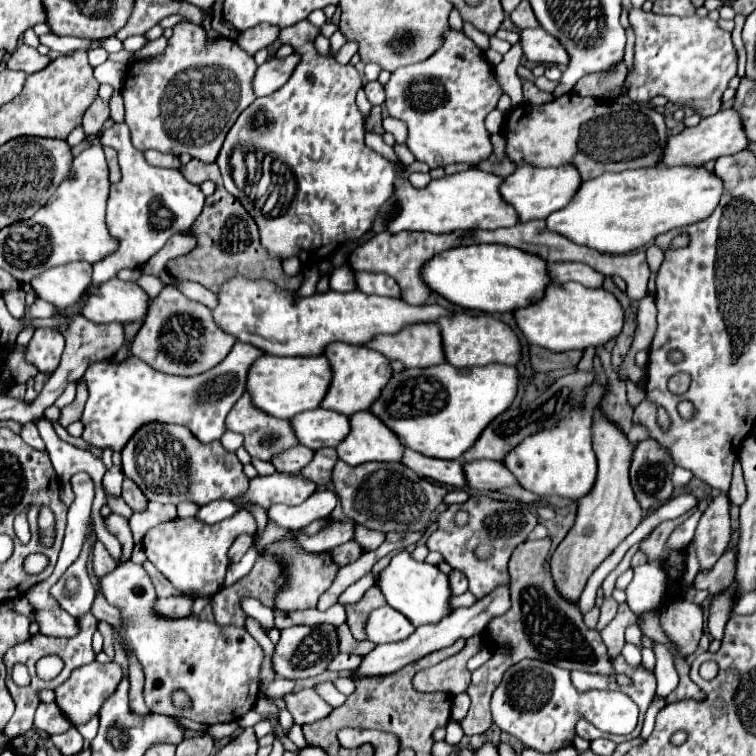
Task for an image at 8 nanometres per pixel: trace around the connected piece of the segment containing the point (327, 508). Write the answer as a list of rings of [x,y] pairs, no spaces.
[[[318,490],[300,506],[282,506],[274,504],[270,508],[270,518],[284,528],[302,528],[315,520],[328,518],[337,505],[338,498],[330,490]]]

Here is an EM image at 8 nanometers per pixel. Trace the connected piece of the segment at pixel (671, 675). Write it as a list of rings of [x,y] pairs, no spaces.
[[[654,642],[652,650],[656,654],[656,678],[658,678],[656,696],[666,698],[678,686],[678,672],[674,668],[674,658],[670,650],[660,642]]]

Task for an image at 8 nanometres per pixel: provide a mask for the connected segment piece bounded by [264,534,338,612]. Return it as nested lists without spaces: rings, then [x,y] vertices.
[[[290,534],[286,540],[280,540],[280,542],[274,542],[270,544],[264,552],[268,554],[280,554],[282,560],[286,562],[288,566],[288,584],[286,588],[282,588],[276,596],[276,608],[284,610],[284,612],[290,612],[290,610],[306,610],[306,608],[316,608],[316,602],[320,598],[320,594],[324,590],[330,588],[336,572],[338,572],[338,566],[332,562],[330,554],[326,552],[320,552],[320,554],[312,554],[312,552],[306,552],[302,550],[294,540],[292,540],[294,534]]]

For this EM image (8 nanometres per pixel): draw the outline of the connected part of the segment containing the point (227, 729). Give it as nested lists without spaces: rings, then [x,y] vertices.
[[[237,721],[215,724],[209,727],[207,733],[210,734],[215,739],[221,739],[232,735],[238,729],[238,727],[239,725]]]

